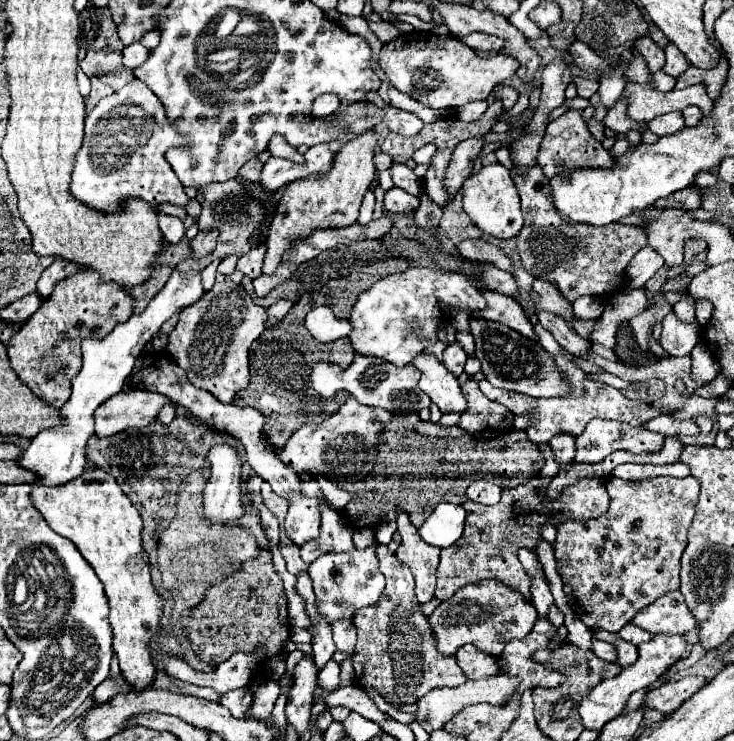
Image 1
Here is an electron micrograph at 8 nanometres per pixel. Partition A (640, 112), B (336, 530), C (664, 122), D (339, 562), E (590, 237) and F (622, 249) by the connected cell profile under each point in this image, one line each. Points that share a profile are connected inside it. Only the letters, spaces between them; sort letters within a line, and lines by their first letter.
A
B
C
D
E F

